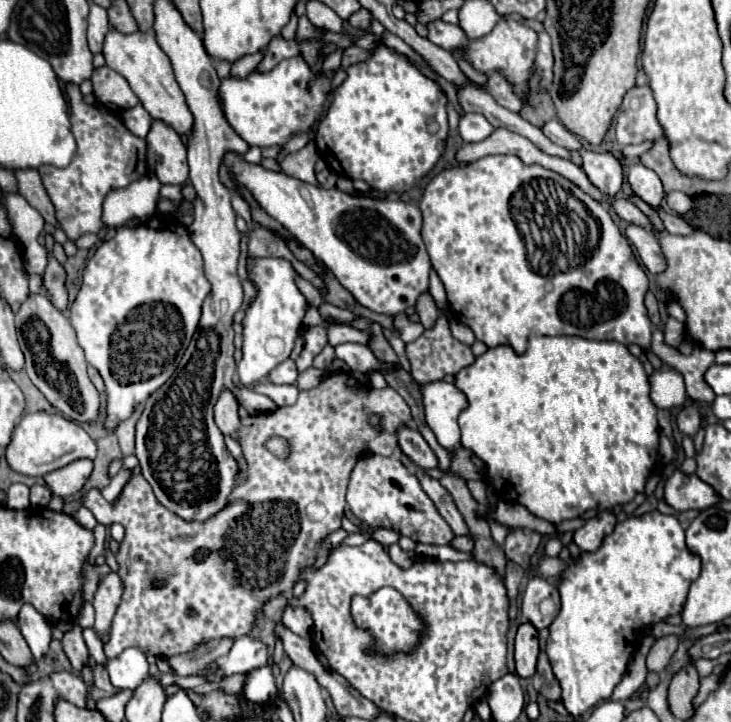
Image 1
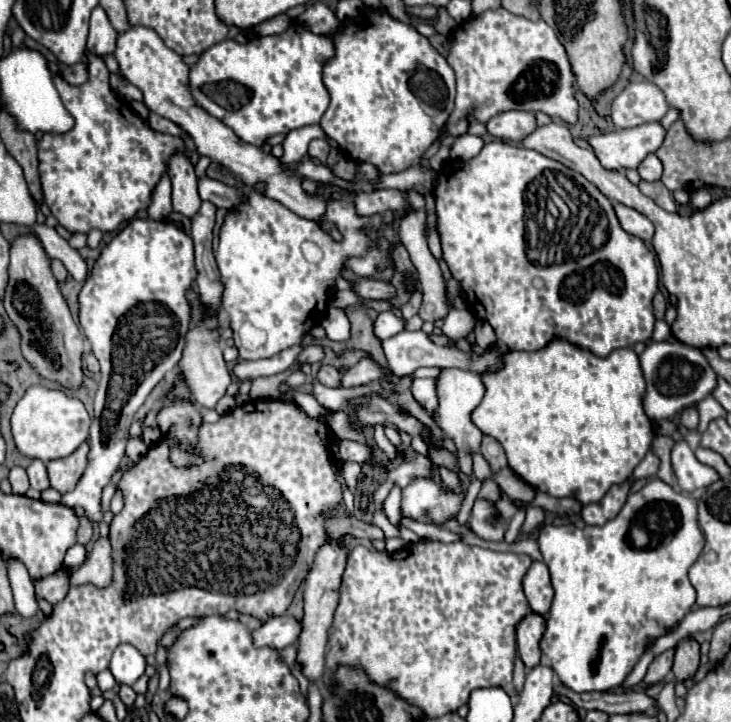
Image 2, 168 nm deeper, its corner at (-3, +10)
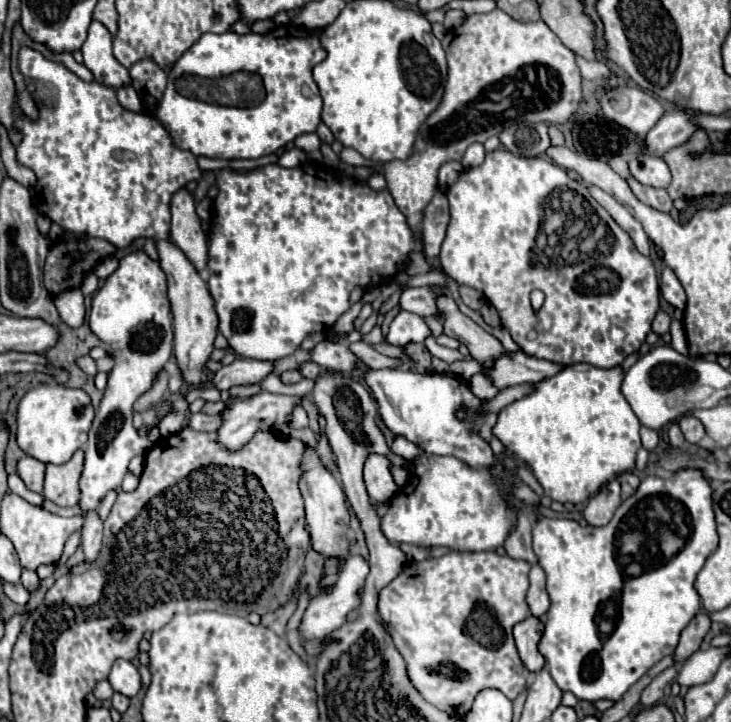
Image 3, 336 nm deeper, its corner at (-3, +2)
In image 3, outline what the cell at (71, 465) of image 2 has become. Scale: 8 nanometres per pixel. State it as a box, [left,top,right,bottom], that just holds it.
[44,449,84,507]

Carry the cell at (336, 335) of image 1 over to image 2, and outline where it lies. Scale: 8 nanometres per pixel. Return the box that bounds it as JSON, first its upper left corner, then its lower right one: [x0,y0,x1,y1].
[374,311,406,341]

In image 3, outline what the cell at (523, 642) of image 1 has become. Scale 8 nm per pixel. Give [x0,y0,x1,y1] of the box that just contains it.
[514,617,544,673]

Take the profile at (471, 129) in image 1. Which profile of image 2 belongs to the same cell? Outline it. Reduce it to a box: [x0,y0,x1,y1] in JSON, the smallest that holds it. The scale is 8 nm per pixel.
[486,111,538,145]

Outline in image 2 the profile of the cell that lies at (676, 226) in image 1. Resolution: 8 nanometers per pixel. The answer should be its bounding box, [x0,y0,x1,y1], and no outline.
[638,181,676,213]

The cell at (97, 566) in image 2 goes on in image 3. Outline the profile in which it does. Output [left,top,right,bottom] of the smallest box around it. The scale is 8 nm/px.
[82,513,102,563]

